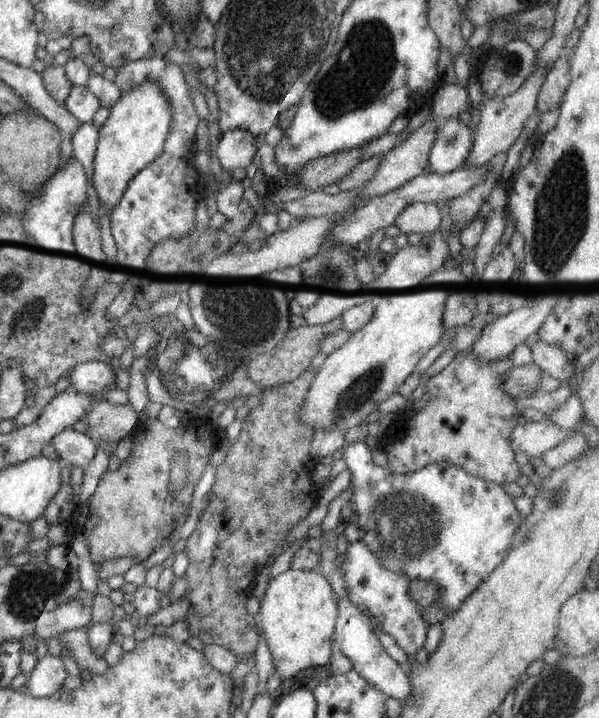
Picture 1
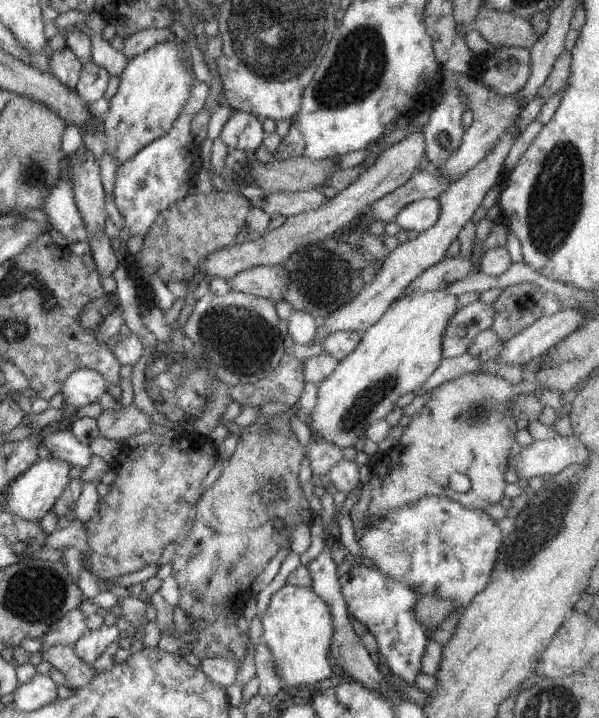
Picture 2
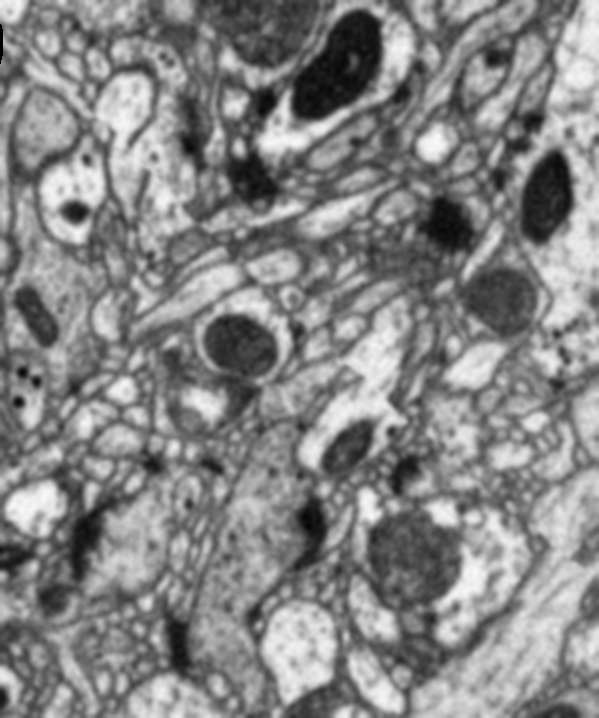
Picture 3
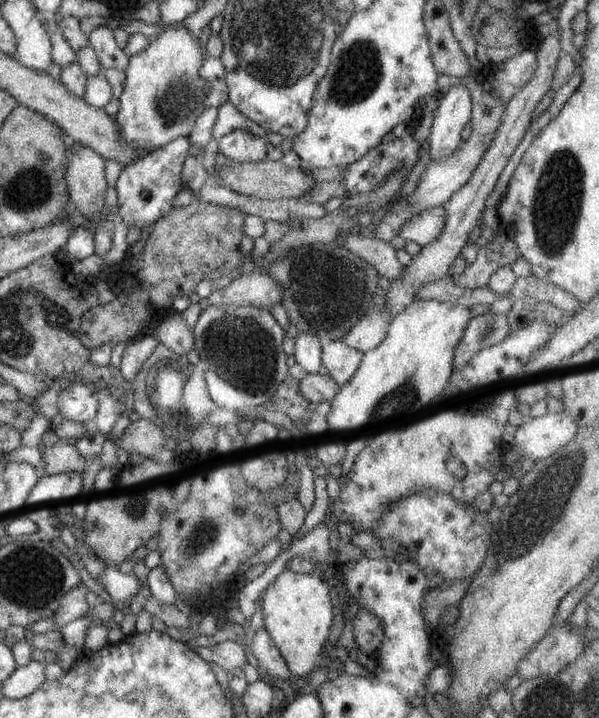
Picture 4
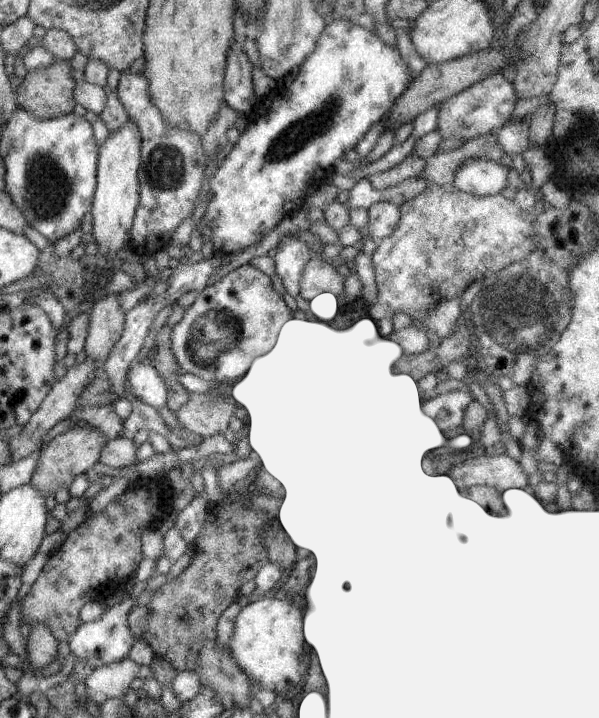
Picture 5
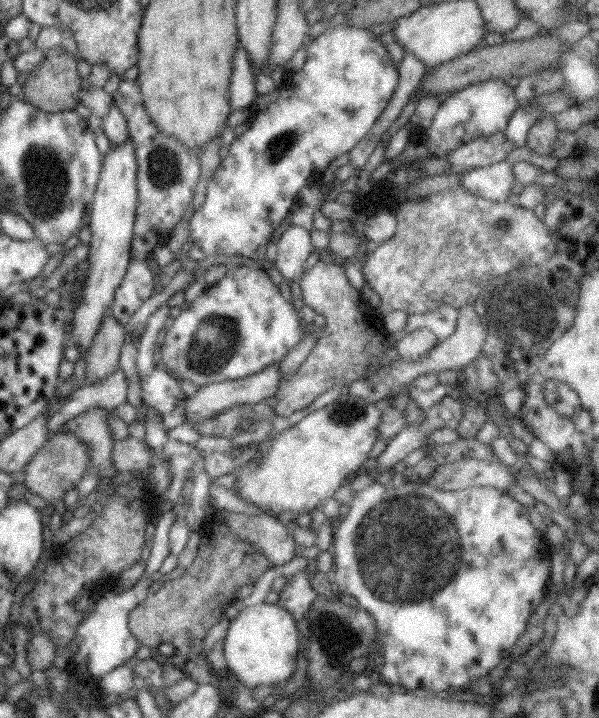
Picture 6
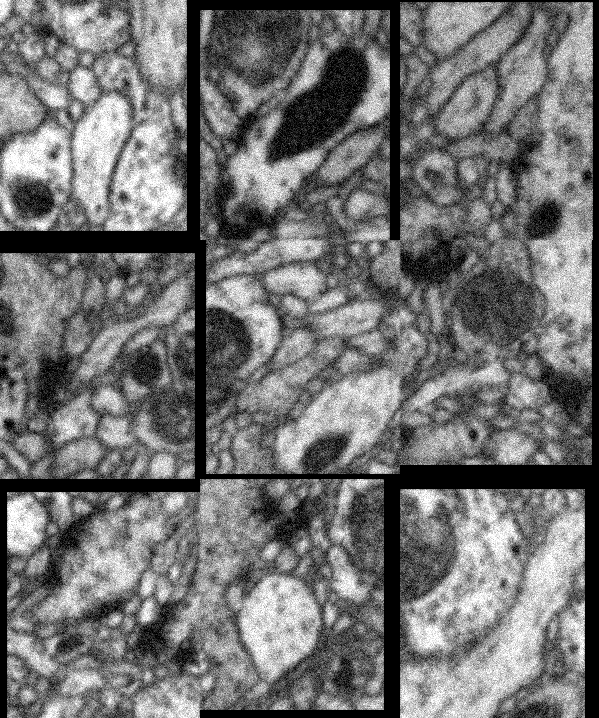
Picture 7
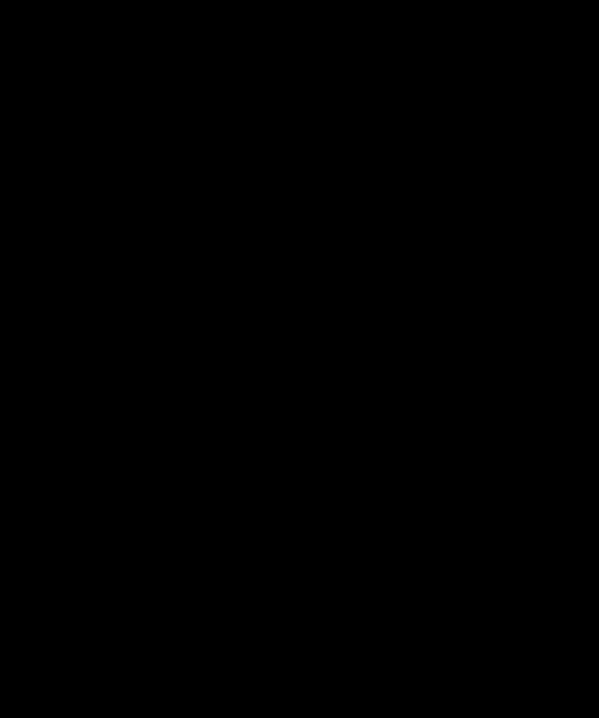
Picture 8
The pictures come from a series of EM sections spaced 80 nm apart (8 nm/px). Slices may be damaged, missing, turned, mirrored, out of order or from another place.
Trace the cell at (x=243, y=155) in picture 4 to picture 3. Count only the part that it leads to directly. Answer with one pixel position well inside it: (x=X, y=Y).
(x=234, y=101)

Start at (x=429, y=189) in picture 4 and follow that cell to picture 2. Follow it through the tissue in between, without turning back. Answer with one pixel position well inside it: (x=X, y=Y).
(x=492, y=114)

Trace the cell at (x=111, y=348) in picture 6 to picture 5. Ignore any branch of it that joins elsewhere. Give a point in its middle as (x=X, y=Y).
(x=105, y=326)

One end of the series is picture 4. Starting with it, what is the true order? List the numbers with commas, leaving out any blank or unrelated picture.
4, 2, 1, 3, 7, 5, 6

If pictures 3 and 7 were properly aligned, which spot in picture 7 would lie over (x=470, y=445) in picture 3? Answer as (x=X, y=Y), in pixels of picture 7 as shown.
(x=485, y=433)

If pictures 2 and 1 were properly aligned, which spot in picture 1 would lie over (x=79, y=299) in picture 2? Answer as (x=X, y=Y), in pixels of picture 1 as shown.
(x=75, y=295)

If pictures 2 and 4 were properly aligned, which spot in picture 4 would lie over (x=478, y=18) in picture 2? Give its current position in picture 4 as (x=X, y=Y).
(x=479, y=21)

